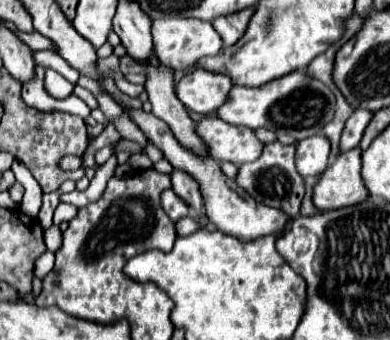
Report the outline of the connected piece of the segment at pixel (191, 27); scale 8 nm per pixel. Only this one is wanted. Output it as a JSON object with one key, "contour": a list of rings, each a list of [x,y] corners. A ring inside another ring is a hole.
{"contour":[[[183,17],[153,21],[153,45],[155,45],[153,49],[155,49],[157,59],[175,71],[185,69],[185,67],[193,67],[199,57],[217,55],[223,47],[219,33],[213,29],[213,25],[209,21],[183,19]]]}

